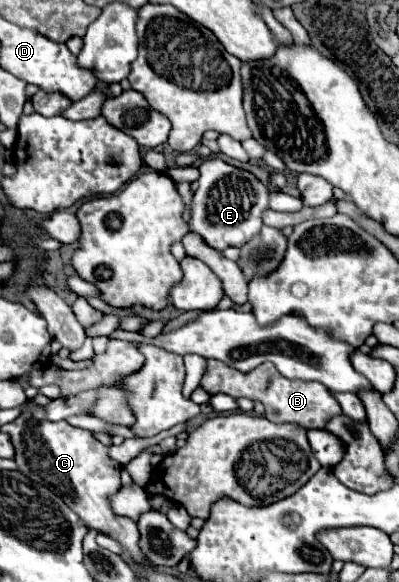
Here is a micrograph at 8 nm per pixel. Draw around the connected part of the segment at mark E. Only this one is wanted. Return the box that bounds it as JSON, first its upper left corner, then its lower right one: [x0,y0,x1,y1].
[190,157,268,251]

